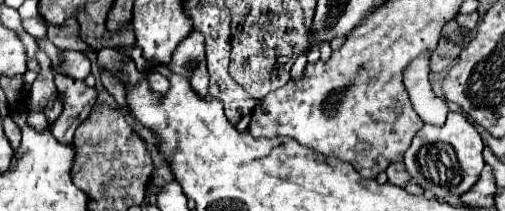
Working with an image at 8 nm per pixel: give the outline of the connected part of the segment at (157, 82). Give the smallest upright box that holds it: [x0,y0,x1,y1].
[149,74,169,94]

